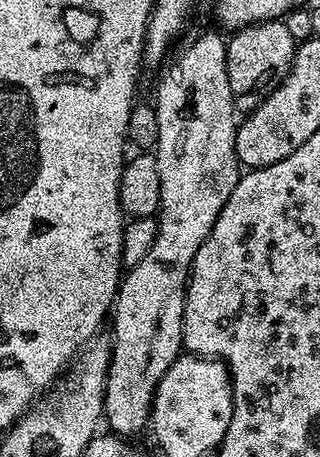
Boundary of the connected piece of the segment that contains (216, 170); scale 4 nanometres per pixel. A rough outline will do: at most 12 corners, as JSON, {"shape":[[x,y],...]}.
{"shape":[[223,35],[154,107],[156,237],[110,313],[103,419],[149,427],[184,348],[184,292],[236,172]]}

